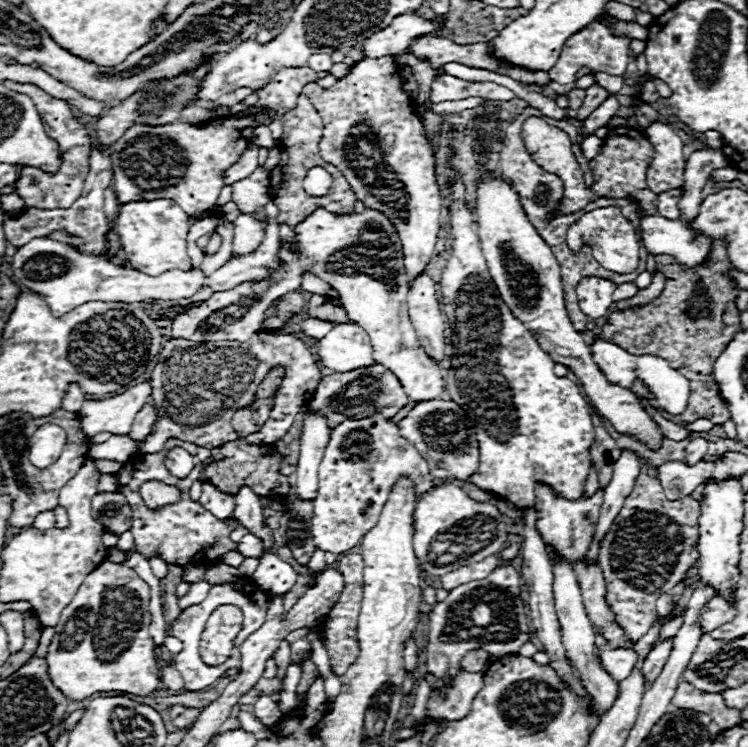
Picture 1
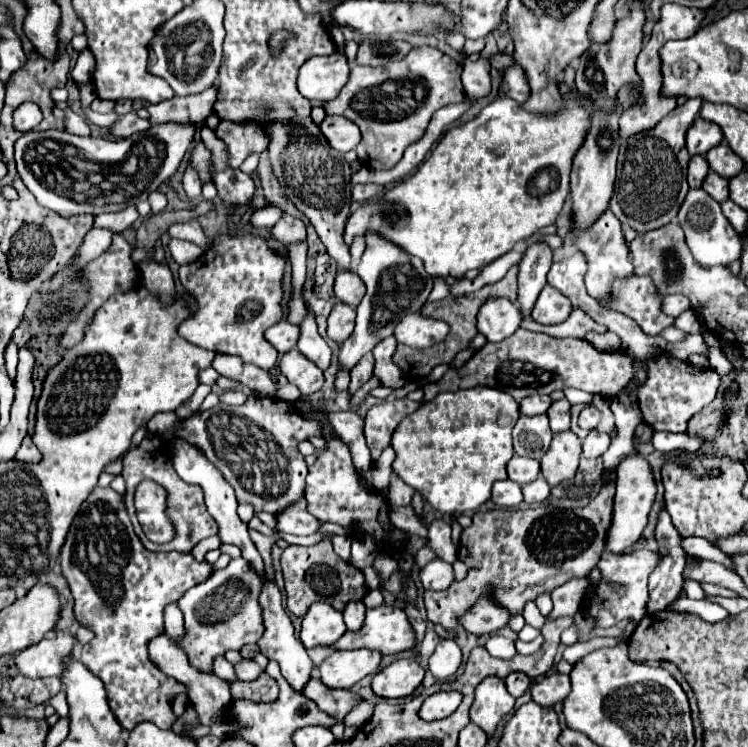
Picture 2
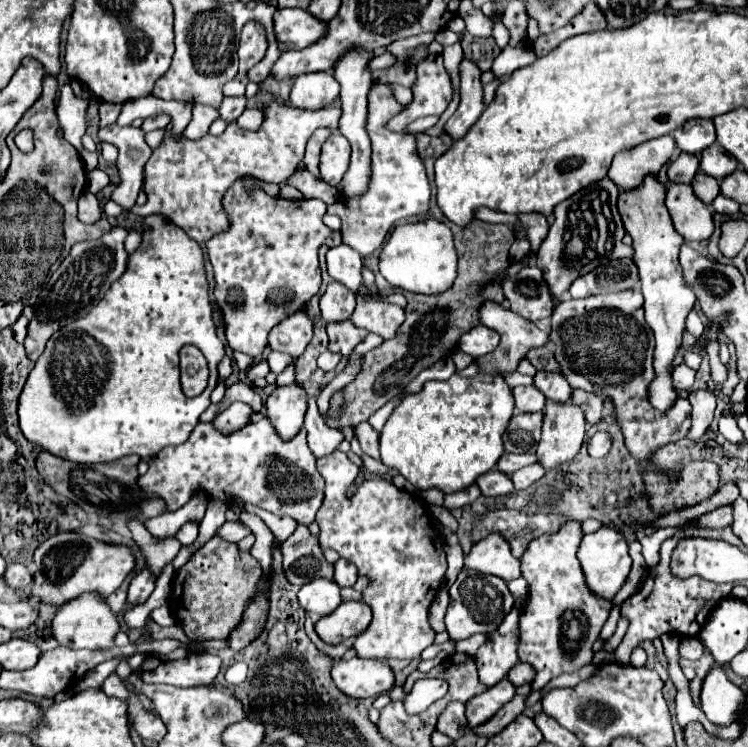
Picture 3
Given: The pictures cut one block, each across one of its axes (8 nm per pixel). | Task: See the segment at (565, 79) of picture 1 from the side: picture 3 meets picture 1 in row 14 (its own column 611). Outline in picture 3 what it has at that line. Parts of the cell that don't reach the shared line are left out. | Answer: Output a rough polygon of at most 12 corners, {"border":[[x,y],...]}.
{"border":[[570,520],[520,558],[518,656],[532,690],[590,664],[612,610]]}

